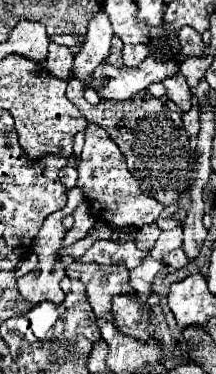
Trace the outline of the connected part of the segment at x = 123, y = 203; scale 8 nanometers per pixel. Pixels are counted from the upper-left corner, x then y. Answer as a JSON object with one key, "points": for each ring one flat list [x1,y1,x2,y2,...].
{"points":[[84,144,84,150,80,154,80,166,78,166,78,186,86,190,86,200,94,212,96,218,100,220,110,220,118,228,124,226,134,226,140,228,144,224,152,224,158,218,170,218,178,206,162,206,154,198,146,196,140,192,140,186,136,178,126,168,124,158,120,160,110,160,110,158,100,158,96,160,94,154,94,144]]}

